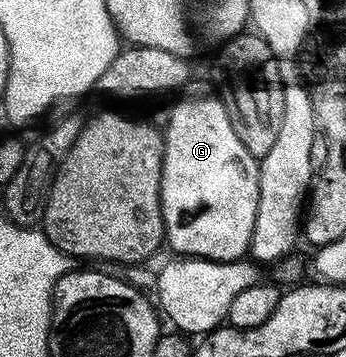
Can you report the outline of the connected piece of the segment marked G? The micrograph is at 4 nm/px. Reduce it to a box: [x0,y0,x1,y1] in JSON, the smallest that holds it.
[161,96,259,262]

